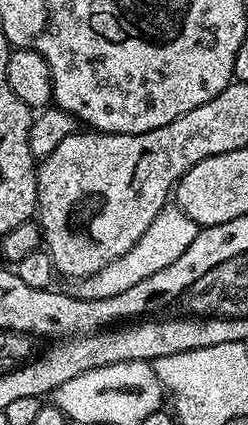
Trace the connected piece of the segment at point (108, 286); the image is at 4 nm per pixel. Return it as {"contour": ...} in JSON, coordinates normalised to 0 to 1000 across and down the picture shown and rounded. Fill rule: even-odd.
{"contour":[[[669,480],[665,489],[641,496],[641,506],[625,506],[609,534],[577,544],[577,562],[560,562],[560,572],[528,581],[528,591],[431,619],[431,628],[415,628],[415,638],[399,638],[379,652],[331,652],[306,664],[306,696],[335,701],[339,708],[431,704],[448,694],[480,694],[512,685],[512,675],[544,675],[544,666],[593,656],[593,647],[625,647],[625,638],[657,638],[657,628],[690,628],[690,619],[706,619],[706,609],[722,609],[722,600],[738,600],[738,591],[770,581],[794,546],[802,532],[714,480]]]}

